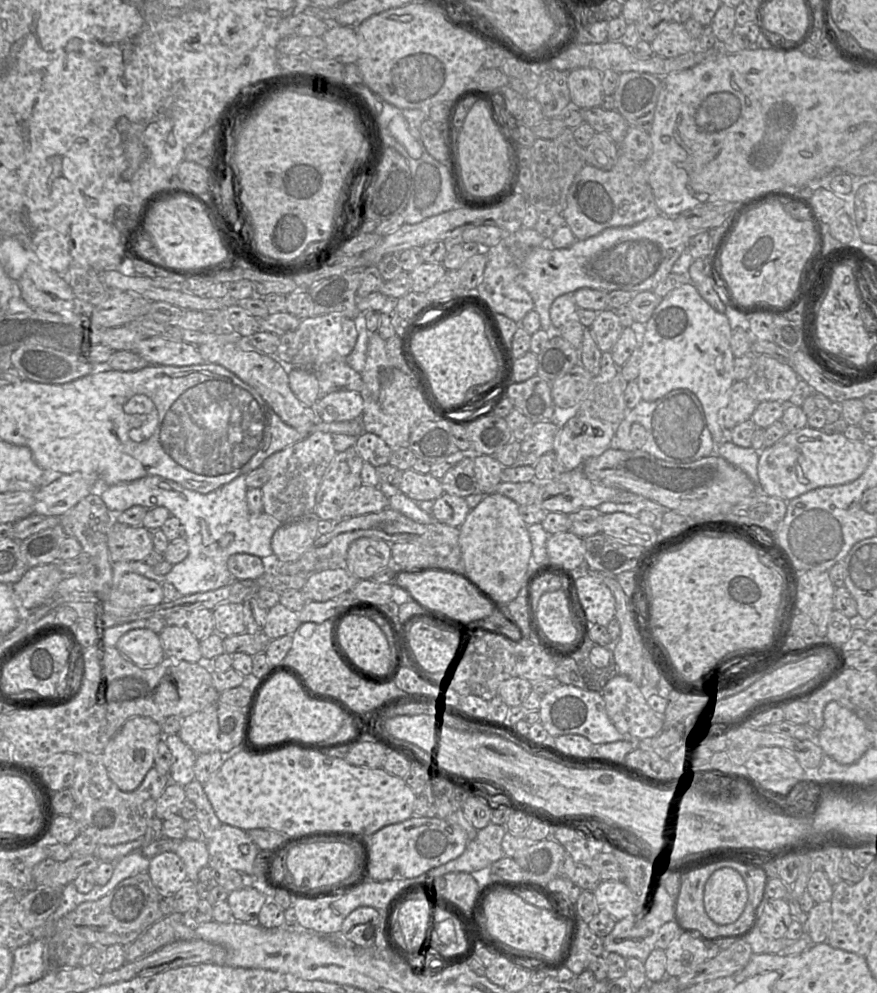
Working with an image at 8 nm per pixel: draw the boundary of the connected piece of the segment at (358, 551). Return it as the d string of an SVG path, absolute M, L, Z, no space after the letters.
M370 537L351 543L345 558L345 568L358 580L372 579L381 568L390 565L391 544Z

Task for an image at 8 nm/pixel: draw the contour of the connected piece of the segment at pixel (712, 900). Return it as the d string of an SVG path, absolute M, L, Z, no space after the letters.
M732 868L716 870L705 883L704 908L718 925L729 925L738 920L747 901L746 883L741 874Z

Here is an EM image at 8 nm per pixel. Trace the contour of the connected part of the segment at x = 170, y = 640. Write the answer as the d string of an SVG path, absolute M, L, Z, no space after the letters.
M165 626L159 637L166 657L203 662L200 641L186 626Z

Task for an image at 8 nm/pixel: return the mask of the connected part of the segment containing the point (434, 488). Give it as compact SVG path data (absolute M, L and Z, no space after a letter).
M412 469L402 473L398 489L410 499L416 502L436 500L444 494L440 480L429 473L421 474Z

